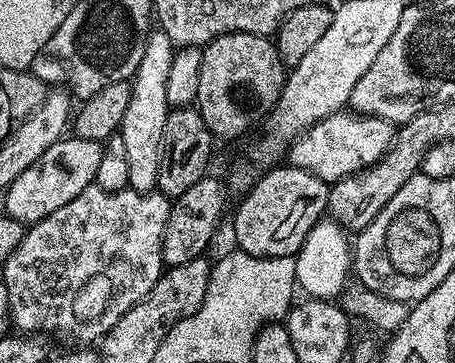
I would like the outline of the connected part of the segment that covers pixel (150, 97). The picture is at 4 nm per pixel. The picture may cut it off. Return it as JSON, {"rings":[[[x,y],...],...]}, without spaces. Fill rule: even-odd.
{"rings":[[[150,32],[145,41],[143,59],[131,78],[131,103],[127,103],[127,112],[123,114],[119,135],[123,143],[127,143],[128,188],[140,193],[152,193],[157,189],[161,140],[165,137],[167,115],[171,108],[167,103],[167,74],[171,71],[171,57],[174,52],[175,46],[165,33]]]}

